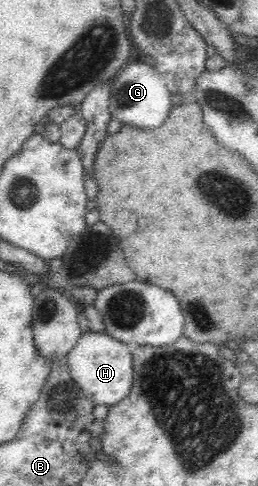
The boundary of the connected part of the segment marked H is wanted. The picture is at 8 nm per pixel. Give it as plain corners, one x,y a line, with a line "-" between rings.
85,331
66,359
70,376
94,404
112,406
129,393
133,381
132,353
126,343
117,341
107,332

